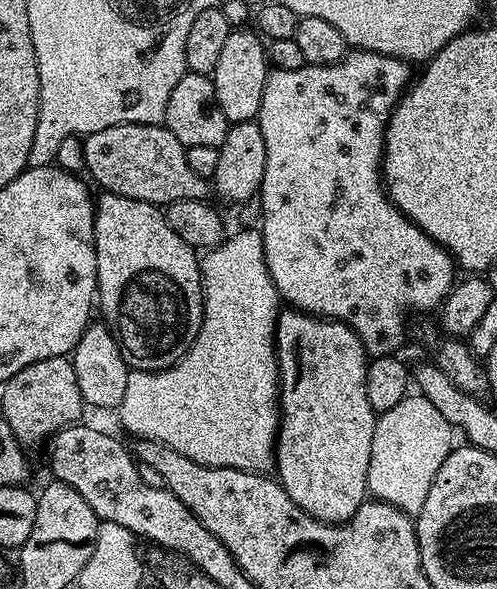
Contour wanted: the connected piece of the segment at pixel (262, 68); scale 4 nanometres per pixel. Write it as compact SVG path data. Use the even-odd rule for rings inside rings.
M233 29L230 36L226 36L226 45L222 47L222 56L210 75L216 99L226 112L229 123L250 122L259 115L262 108L262 92L266 88L266 80L270 73L266 42L255 29Z

